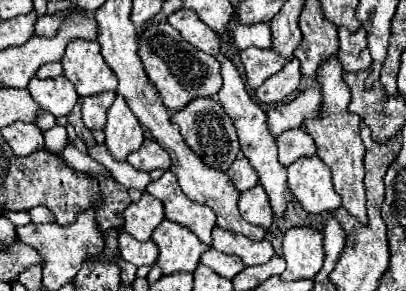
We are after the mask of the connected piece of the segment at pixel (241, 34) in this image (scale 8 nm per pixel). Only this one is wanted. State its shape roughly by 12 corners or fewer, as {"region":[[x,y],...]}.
{"region":[[232,22],[232,40],[238,50],[272,48],[270,22],[252,26]]}

